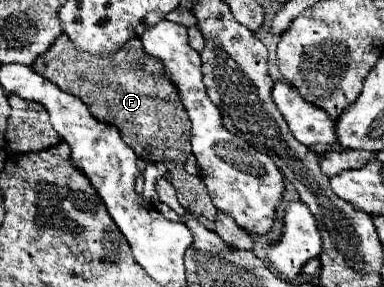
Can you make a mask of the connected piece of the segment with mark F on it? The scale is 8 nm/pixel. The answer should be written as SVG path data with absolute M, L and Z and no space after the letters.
M59 35L55 43L33 61L33 69L59 85L63 91L77 95L89 107L95 119L115 123L123 141L147 163L163 163L171 183L177 189L177 199L191 213L201 213L207 219L215 219L217 209L201 181L201 177L187 175L185 159L191 155L189 143L189 117L181 105L175 87L167 81L161 61L149 57L139 39L127 41L117 53L99 57L87 51L75 49L65 35Z

